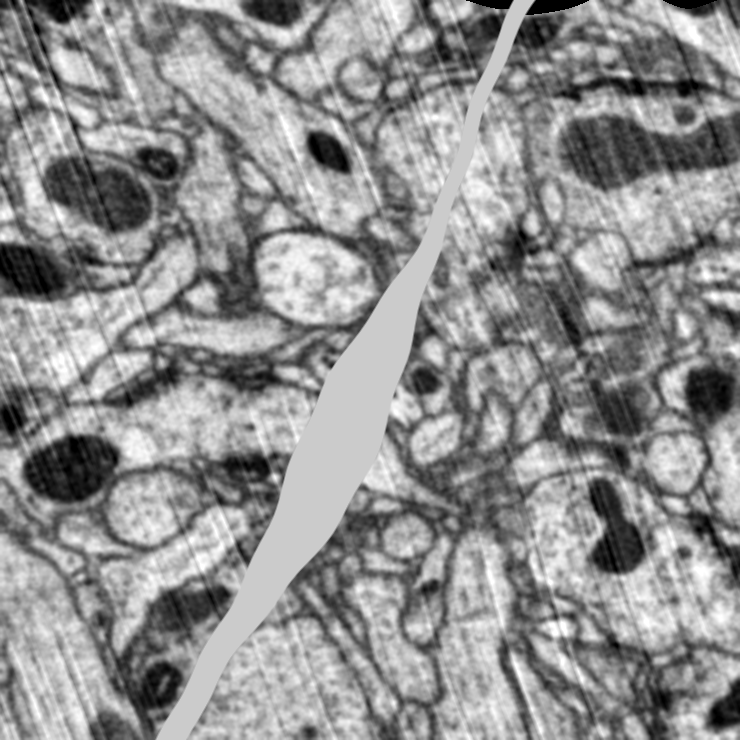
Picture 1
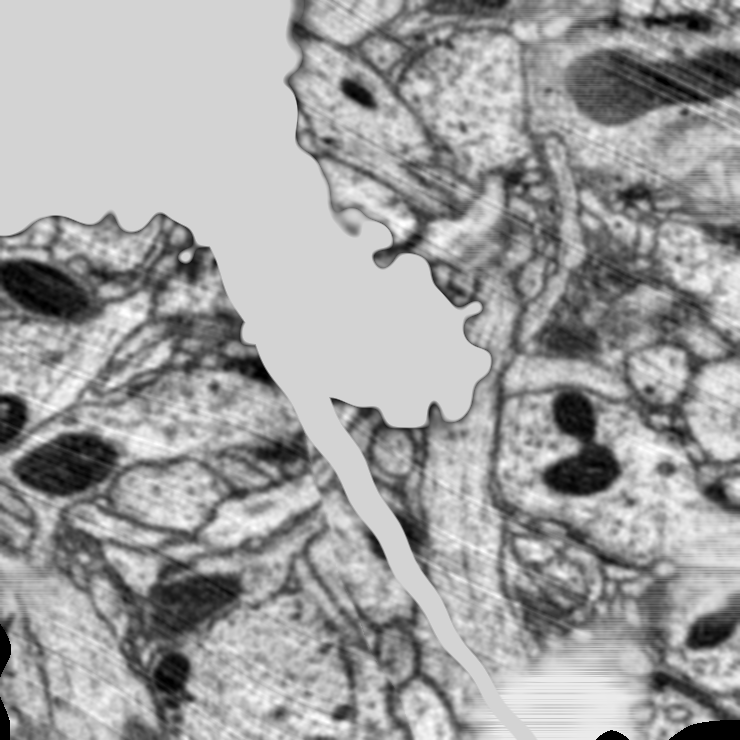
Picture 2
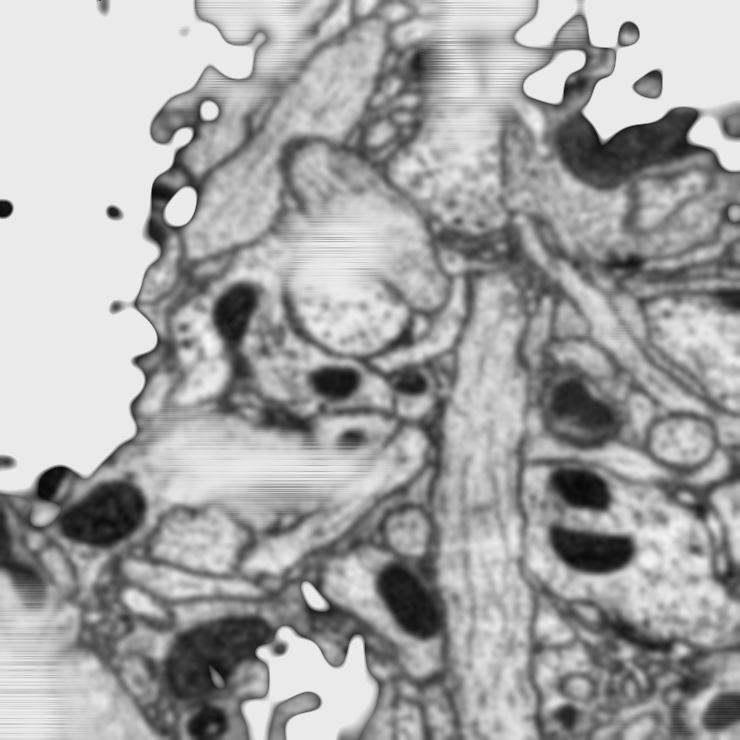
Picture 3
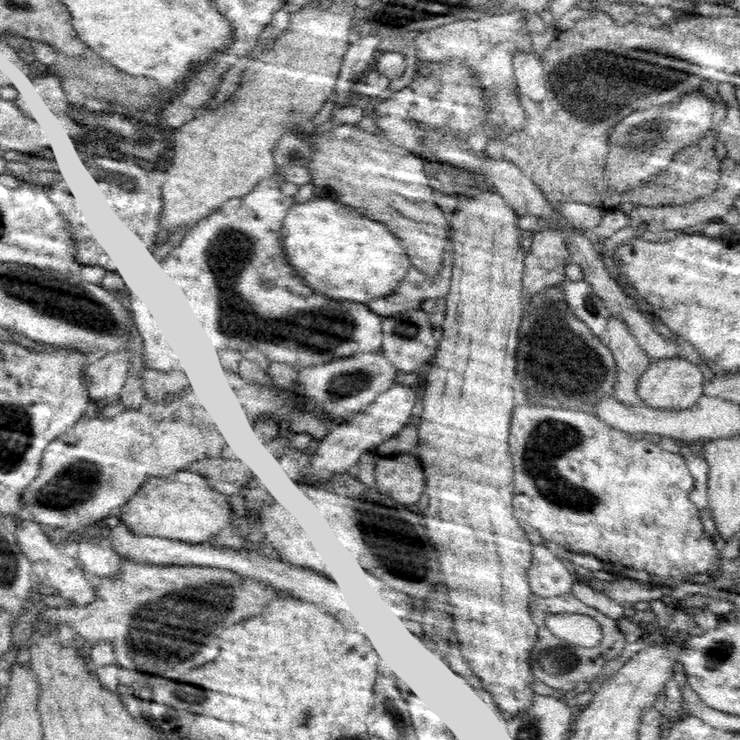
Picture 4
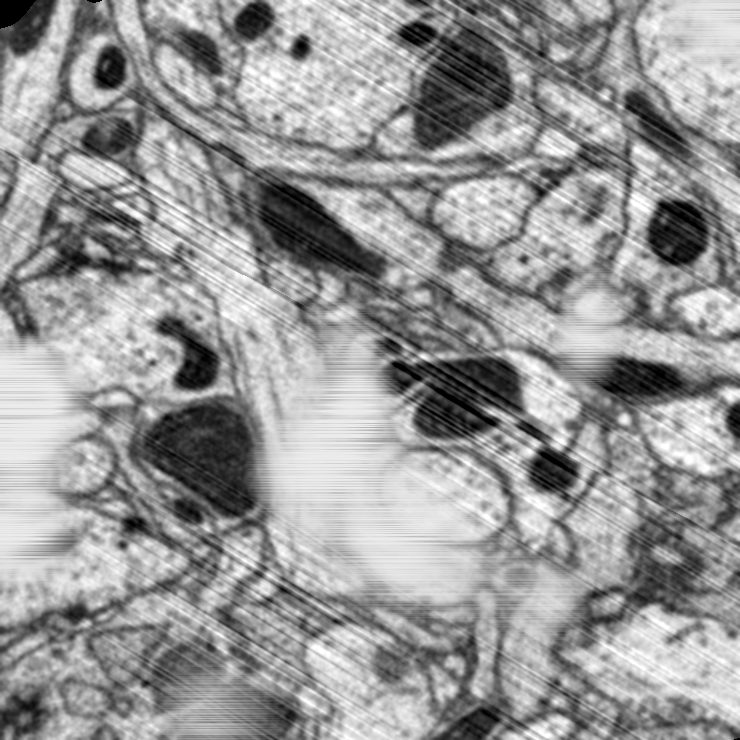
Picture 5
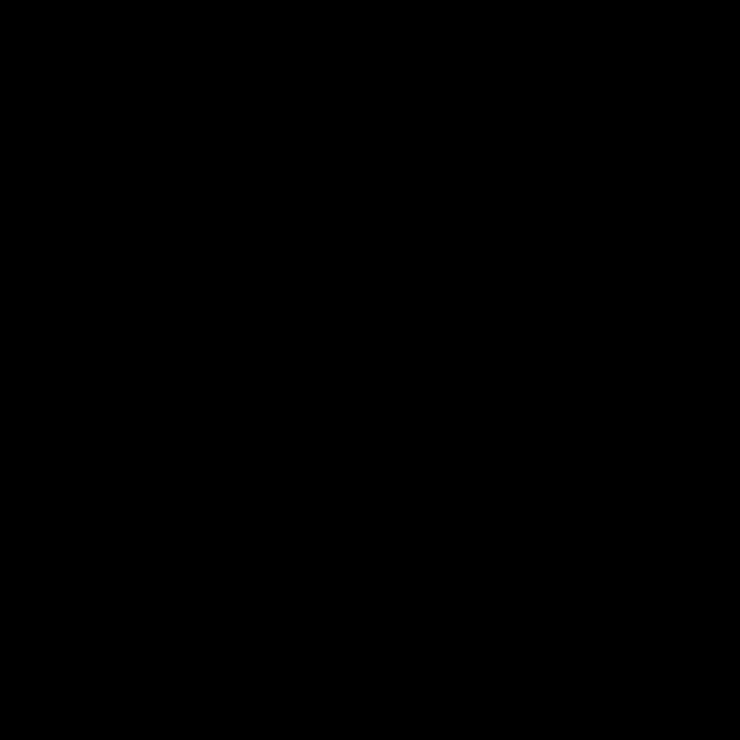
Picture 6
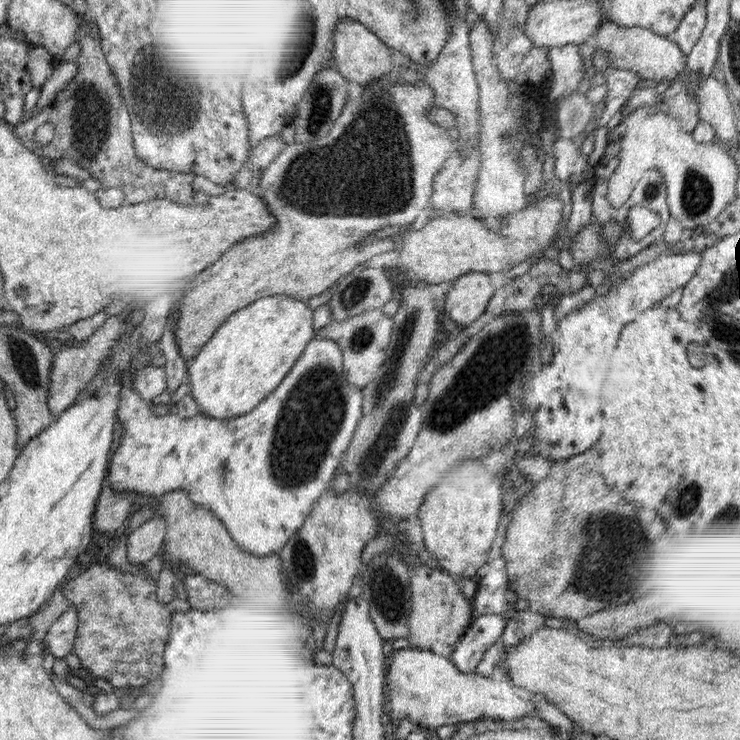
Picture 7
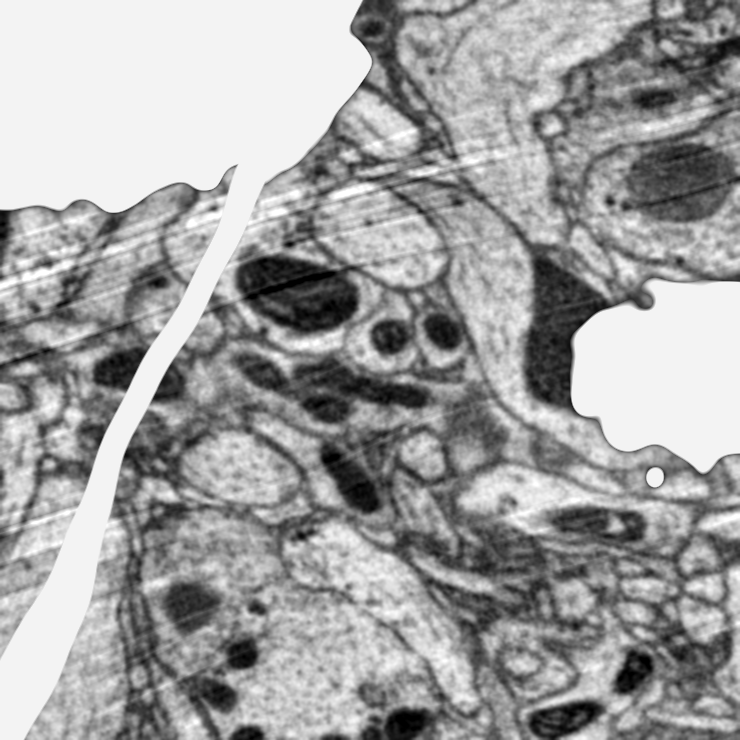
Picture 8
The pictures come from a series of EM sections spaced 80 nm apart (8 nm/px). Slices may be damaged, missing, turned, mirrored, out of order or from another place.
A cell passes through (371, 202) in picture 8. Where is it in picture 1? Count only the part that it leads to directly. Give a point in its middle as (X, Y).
(312, 279)

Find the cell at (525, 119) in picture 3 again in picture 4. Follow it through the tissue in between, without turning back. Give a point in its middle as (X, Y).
(528, 70)

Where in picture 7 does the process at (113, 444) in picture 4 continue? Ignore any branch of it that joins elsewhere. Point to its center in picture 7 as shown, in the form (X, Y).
(440, 612)

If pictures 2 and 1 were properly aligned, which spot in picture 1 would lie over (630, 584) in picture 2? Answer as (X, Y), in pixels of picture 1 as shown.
(644, 669)

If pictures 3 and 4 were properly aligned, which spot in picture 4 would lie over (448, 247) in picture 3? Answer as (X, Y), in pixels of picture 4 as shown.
(437, 191)

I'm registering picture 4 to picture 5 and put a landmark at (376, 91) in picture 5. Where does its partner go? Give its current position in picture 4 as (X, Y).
(255, 650)

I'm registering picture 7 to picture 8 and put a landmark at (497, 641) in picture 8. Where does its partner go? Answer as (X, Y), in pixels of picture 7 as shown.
(616, 236)

